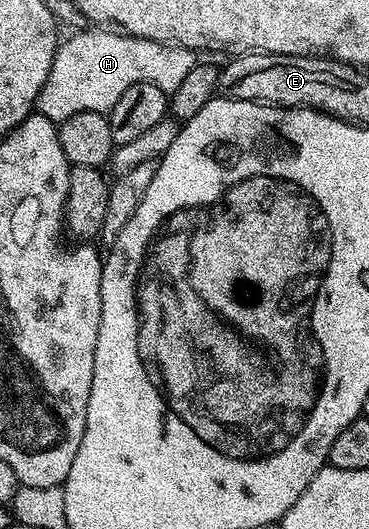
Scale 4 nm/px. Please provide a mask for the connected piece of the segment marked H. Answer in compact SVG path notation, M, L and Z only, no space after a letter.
M100 26L89 29L89 32L76 32L69 40L61 39L57 43L50 72L35 102L39 115L53 122L79 112L107 114L132 84L150 82L170 94L178 90L178 82L182 82L198 62L197 53L191 48L160 44L157 40L121 34Z

